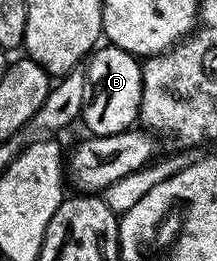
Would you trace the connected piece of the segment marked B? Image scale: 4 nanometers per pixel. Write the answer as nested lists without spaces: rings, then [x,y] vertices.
[[[105,43],[88,58],[88,65],[87,100],[83,110],[83,122],[90,129],[88,132],[94,137],[106,137],[134,128],[141,115],[143,99],[142,62],[133,54]]]

